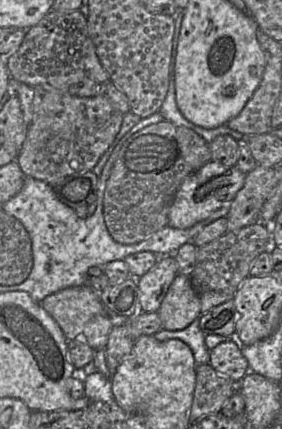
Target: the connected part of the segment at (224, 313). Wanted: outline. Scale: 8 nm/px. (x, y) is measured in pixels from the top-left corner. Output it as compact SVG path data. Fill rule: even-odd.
M233 299L213 307L199 317L199 325L205 335L230 338L235 333L236 308Z

